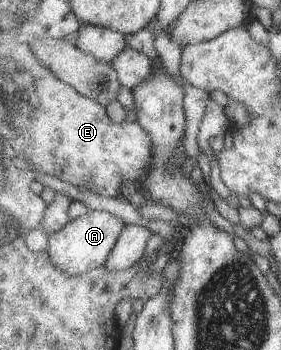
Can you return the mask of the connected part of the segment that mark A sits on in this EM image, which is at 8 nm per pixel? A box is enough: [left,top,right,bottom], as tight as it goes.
[48,209,128,275]

